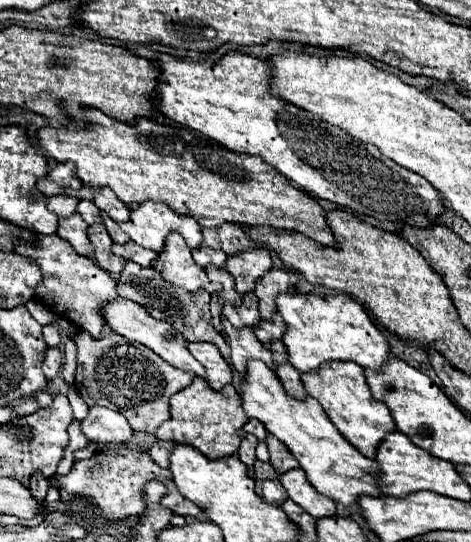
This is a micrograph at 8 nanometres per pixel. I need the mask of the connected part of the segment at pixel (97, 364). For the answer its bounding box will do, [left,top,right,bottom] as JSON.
[75,331,193,433]

